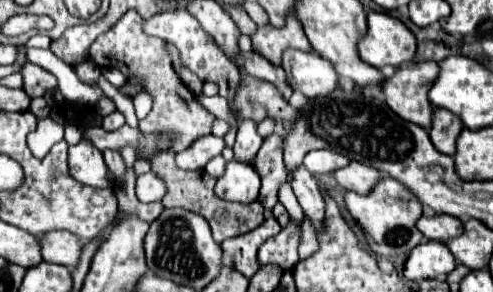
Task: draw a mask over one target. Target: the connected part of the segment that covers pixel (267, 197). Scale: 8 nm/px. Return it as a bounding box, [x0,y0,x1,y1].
[253,133,287,211]

